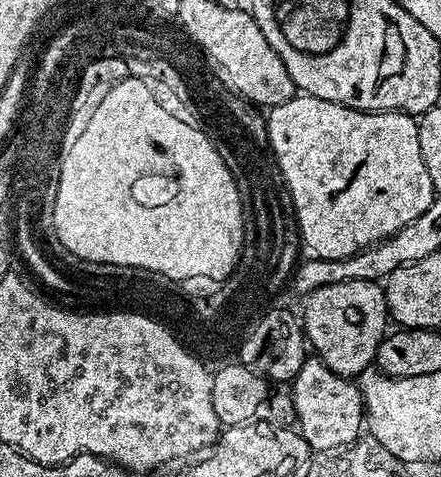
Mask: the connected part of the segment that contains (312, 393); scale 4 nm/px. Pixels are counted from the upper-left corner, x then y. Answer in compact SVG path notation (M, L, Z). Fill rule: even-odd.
M308 356L295 381L290 383L291 403L295 406L294 421L312 451L334 452L352 446L365 426L363 394L352 379L334 374L319 358Z

